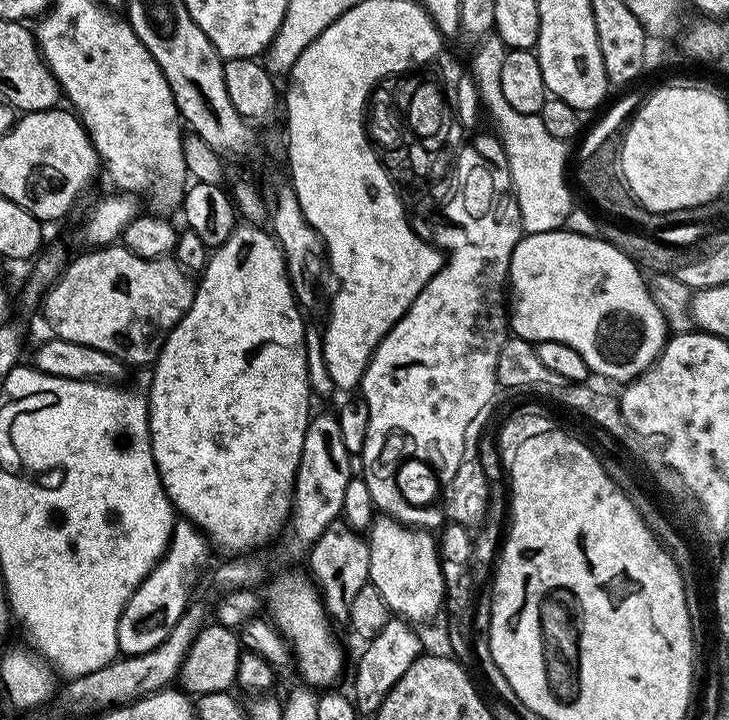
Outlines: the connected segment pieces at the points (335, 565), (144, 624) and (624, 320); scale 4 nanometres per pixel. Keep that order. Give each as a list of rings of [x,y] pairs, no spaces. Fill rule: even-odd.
[[[344,522],[331,524],[307,549],[308,568],[311,579],[314,581],[321,600],[324,601],[324,611],[337,625],[347,625],[350,606],[357,597],[358,590],[369,583],[370,550],[367,539],[359,531],[348,527]]]
[[[177,522],[172,528],[172,540],[164,557],[157,562],[154,570],[145,578],[138,590],[126,602],[122,618],[118,618],[118,646],[126,656],[137,656],[154,650],[174,630],[178,618],[182,618],[193,599],[192,587],[208,560],[210,545],[208,537],[200,529],[187,522]]]
[[[557,230],[521,235],[514,246],[508,271],[510,281],[510,328],[523,340],[566,342],[582,354],[593,377],[605,376],[623,386],[641,376],[660,357],[670,335],[667,320],[654,302],[646,276],[622,250],[599,236],[583,236],[577,232]]]

